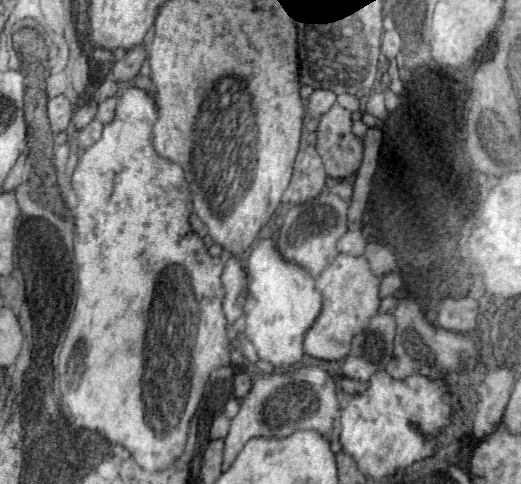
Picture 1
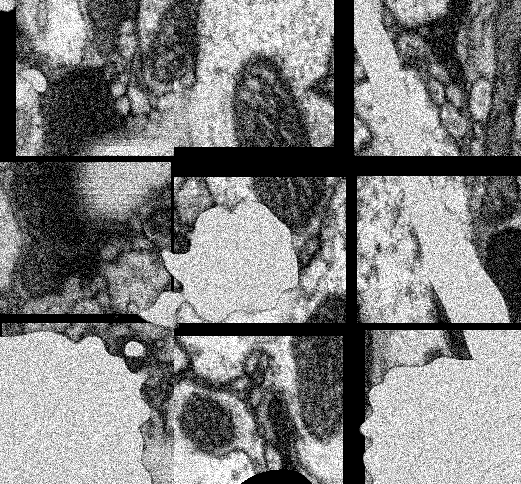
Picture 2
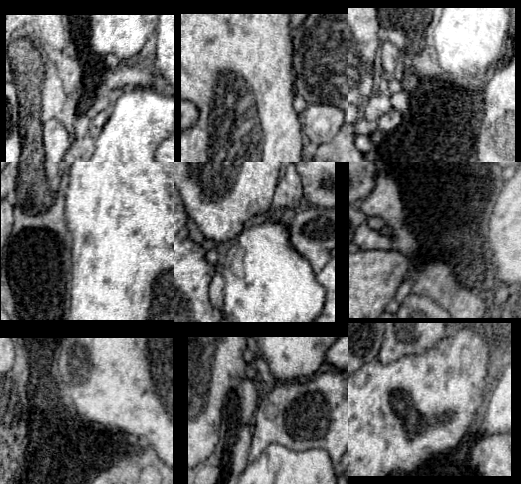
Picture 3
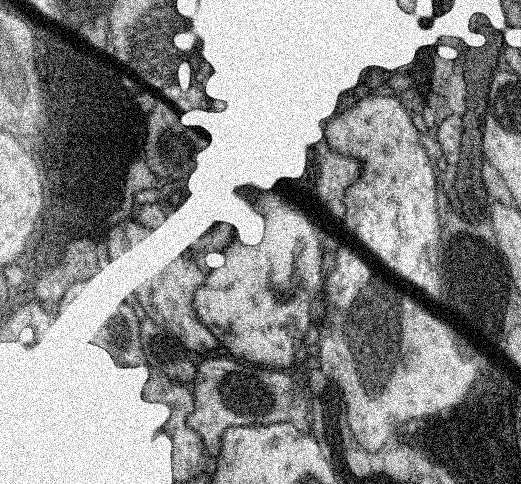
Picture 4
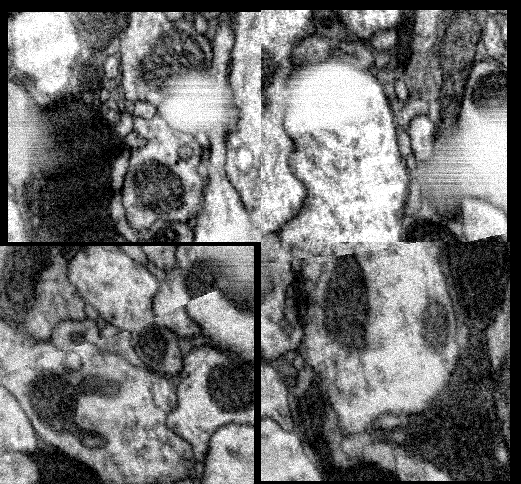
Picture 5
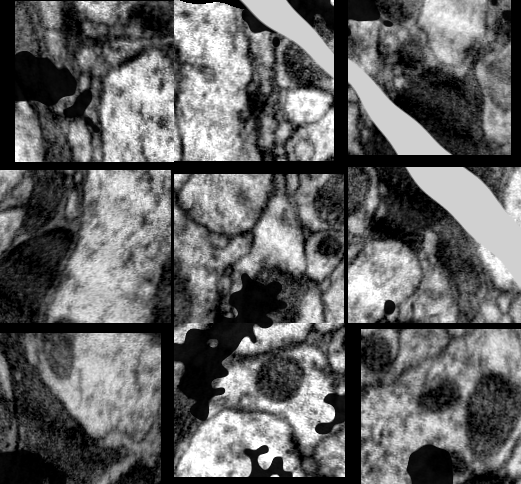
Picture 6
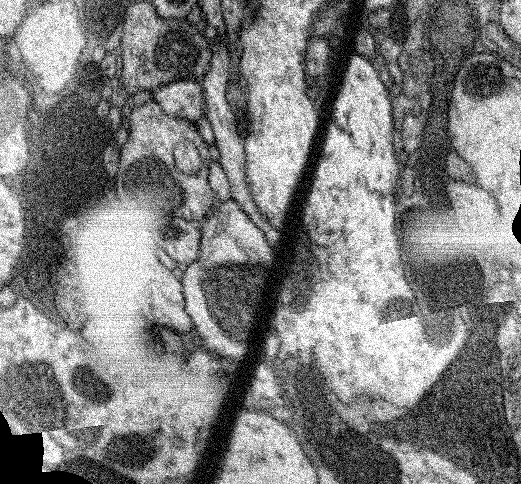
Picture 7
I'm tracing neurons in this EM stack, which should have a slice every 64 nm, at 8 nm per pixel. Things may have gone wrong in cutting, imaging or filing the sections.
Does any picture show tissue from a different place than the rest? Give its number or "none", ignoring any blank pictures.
none

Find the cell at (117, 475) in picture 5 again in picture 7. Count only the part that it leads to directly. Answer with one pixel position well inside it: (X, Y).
(95, 419)

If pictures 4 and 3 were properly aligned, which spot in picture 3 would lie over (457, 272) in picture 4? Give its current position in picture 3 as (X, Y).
(56, 254)

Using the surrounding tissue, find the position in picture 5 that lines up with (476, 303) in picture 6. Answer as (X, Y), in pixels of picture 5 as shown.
(8, 310)

